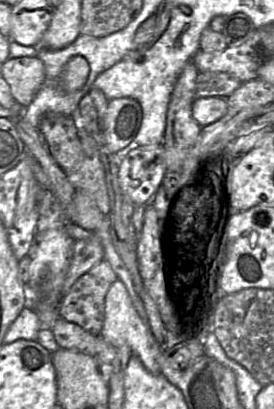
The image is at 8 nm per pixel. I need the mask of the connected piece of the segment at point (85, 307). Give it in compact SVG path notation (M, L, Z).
M102 259L80 276L58 302L58 313L63 319L73 322L92 335L100 335L105 318L105 298L111 285L118 279L110 263Z

